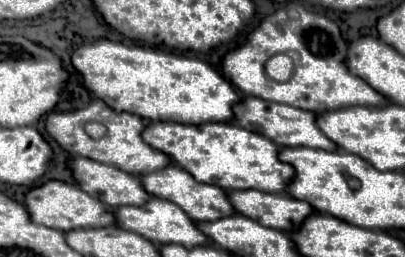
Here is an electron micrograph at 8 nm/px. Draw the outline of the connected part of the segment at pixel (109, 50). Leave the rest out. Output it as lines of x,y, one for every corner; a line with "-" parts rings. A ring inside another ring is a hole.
99,39
75,47
71,51
71,63
77,69
77,73
81,73
83,85
93,97
105,101
113,111
127,111
149,121
177,121
189,125
199,125
205,121
231,121
233,119
231,105
241,99
239,91
210,64
159,48

